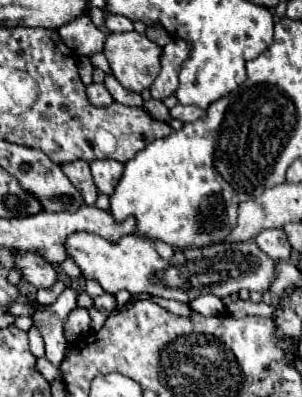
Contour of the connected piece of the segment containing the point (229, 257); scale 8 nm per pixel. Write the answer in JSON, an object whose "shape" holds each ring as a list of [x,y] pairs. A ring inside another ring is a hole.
{"shape":[[[74,232],[66,242],[66,250],[68,256],[80,266],[84,278],[98,280],[100,286],[112,294],[128,290],[130,294],[146,292],[184,302],[190,302],[202,294],[224,298],[240,292],[242,288],[264,294],[270,290],[276,276],[276,262],[254,242],[232,242],[206,248],[176,250],[170,260],[164,260],[154,250],[154,244],[142,236],[126,236],[122,242],[112,244],[96,234]]]}

